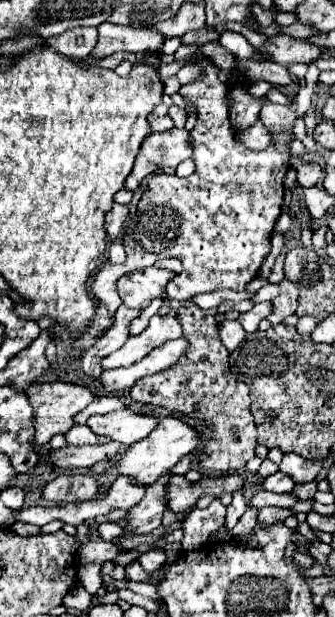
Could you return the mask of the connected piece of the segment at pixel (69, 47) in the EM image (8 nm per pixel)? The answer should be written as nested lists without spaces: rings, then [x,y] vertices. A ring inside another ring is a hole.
[[[73,28],[73,30],[67,30],[62,34],[51,36],[46,41],[48,44],[53,44],[55,50],[61,52],[61,54],[65,54],[67,58],[83,58],[83,60],[95,64],[93,58],[91,58],[91,50],[97,44],[97,30],[95,28]]]

